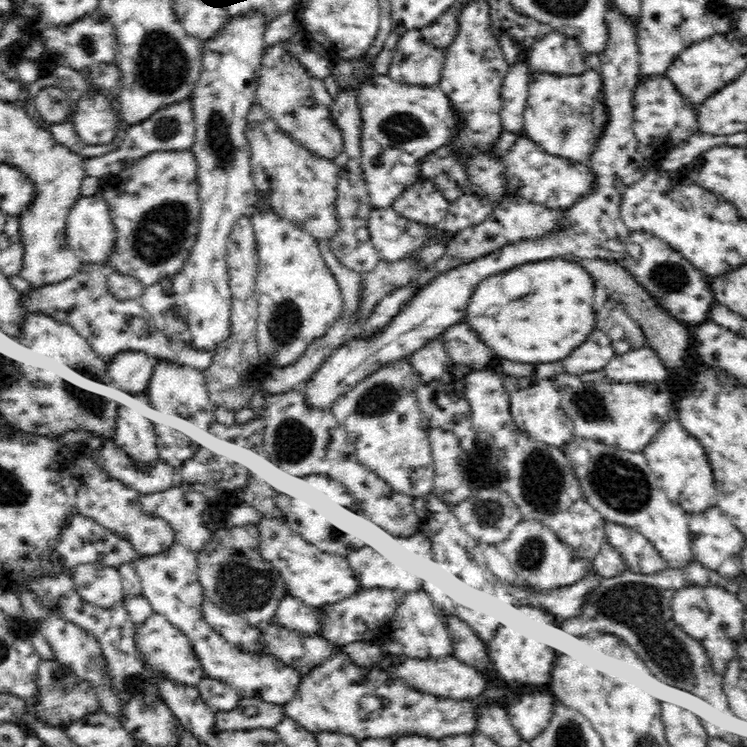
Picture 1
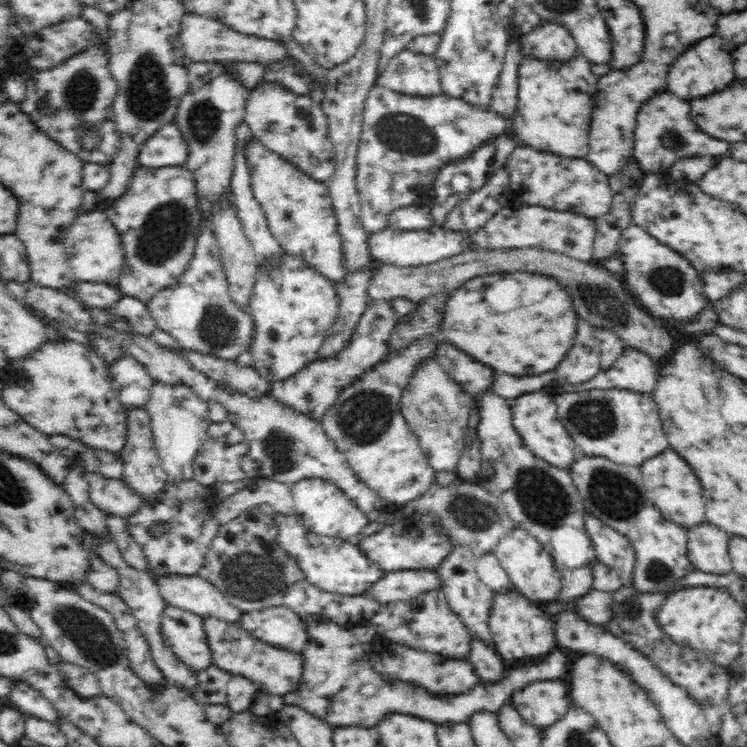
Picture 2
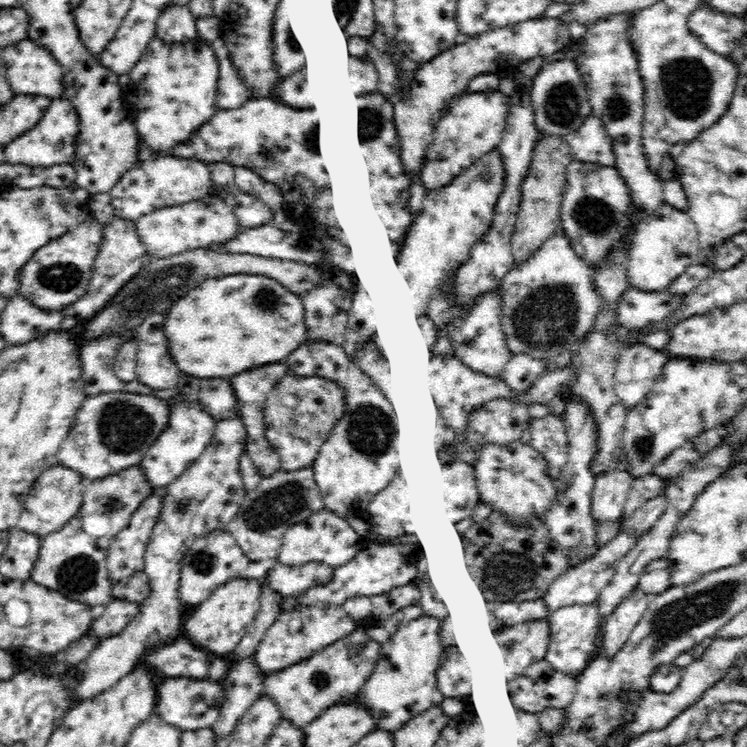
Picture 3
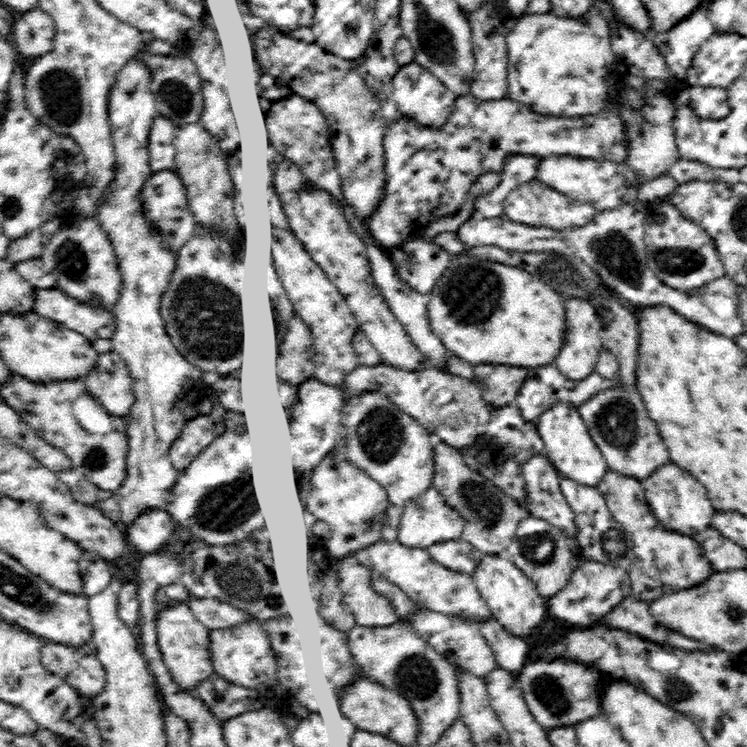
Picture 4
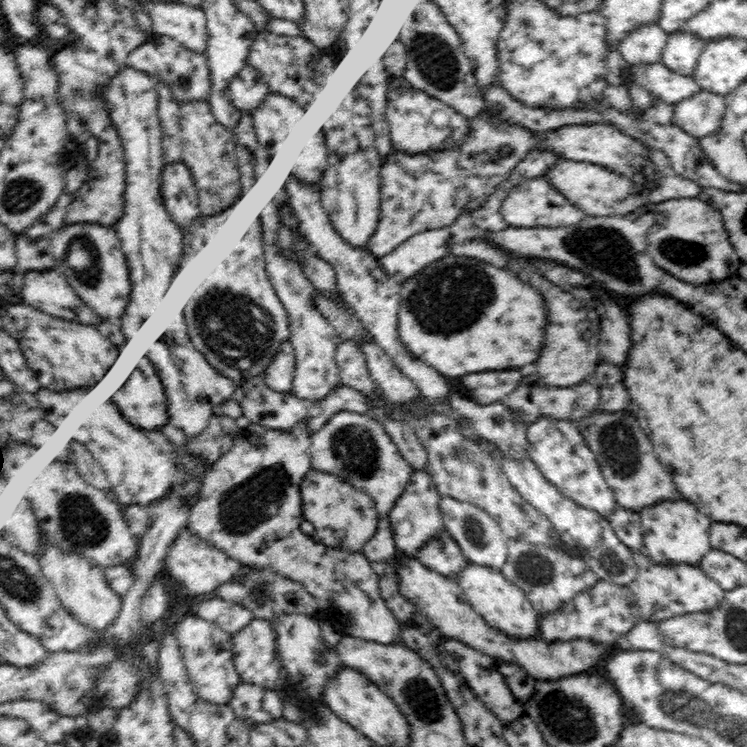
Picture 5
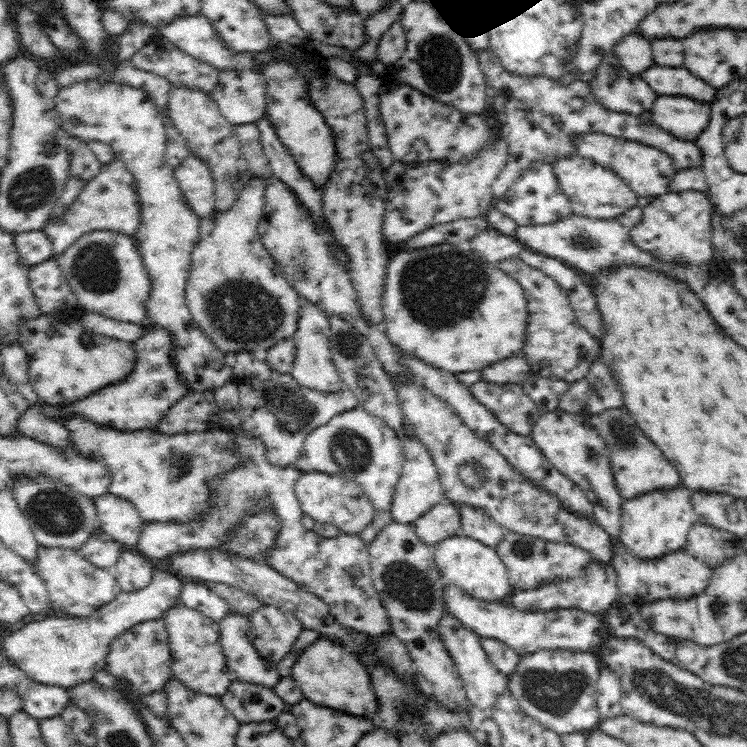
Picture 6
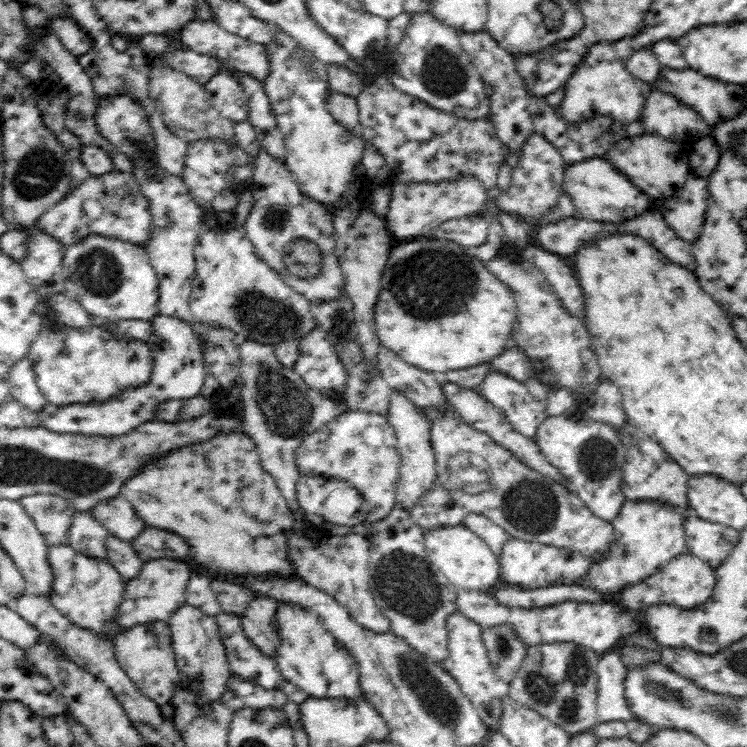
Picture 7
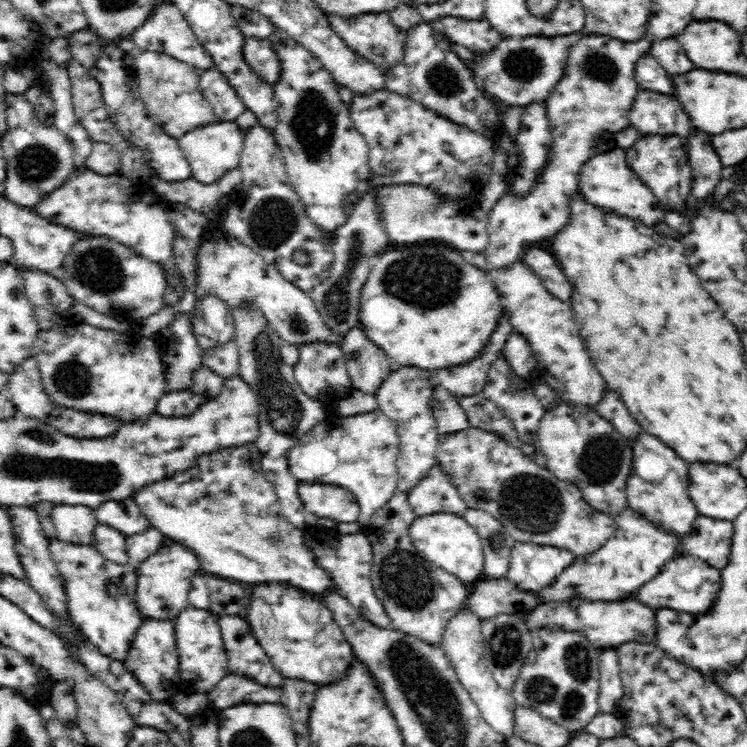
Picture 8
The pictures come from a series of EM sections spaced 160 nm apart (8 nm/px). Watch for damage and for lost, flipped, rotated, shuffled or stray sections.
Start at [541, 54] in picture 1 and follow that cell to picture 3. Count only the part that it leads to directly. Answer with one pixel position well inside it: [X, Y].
[173, 25]

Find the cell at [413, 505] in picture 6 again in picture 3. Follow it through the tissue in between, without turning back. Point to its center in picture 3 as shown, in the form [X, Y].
[324, 539]

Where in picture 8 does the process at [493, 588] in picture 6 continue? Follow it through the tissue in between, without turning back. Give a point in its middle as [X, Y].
[447, 540]

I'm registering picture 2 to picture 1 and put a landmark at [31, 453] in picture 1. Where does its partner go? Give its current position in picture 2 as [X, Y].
[32, 451]

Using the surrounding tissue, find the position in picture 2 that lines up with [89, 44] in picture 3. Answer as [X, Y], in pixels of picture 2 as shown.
[644, 40]

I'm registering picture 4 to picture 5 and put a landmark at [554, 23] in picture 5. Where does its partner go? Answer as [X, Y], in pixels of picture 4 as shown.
[556, 14]

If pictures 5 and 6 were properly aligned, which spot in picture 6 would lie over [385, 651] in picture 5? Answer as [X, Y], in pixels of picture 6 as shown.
[370, 636]

